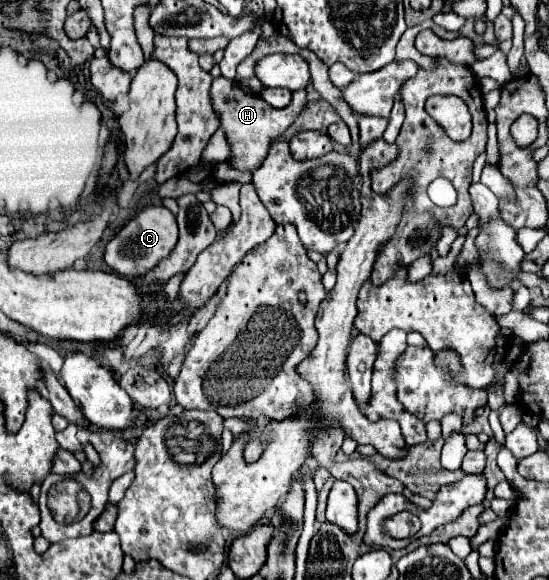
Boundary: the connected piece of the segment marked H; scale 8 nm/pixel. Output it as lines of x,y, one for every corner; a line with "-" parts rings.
225,77
213,79
211,97
213,97
213,107
219,113
221,127
227,131
227,141
229,141
231,151
233,151
231,165
235,169
239,169
239,171
257,169
261,165
261,161
265,159
271,141
275,137
279,137
297,119
303,105
307,103
305,91
295,91
293,99
291,99
291,103
287,107
275,109
269,103
265,103
259,95
245,95
243,89
235,81
229,81

